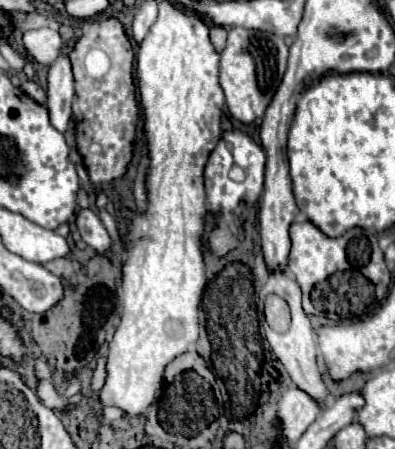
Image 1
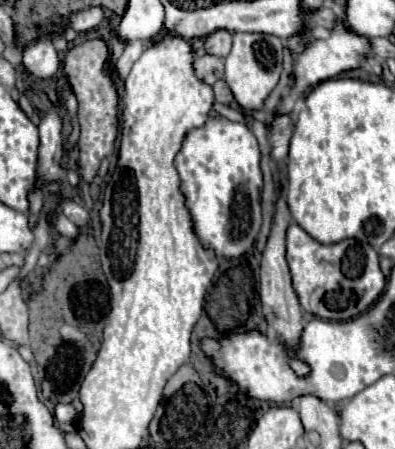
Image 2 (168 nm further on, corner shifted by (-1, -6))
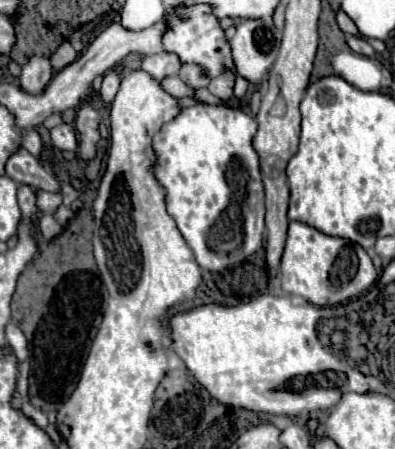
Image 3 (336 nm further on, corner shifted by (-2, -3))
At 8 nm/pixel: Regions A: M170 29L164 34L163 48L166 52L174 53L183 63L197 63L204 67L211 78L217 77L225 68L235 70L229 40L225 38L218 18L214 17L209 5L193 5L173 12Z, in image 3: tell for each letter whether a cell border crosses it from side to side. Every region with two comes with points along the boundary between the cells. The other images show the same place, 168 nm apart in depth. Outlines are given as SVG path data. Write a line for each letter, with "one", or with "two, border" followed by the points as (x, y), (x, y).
A: one

